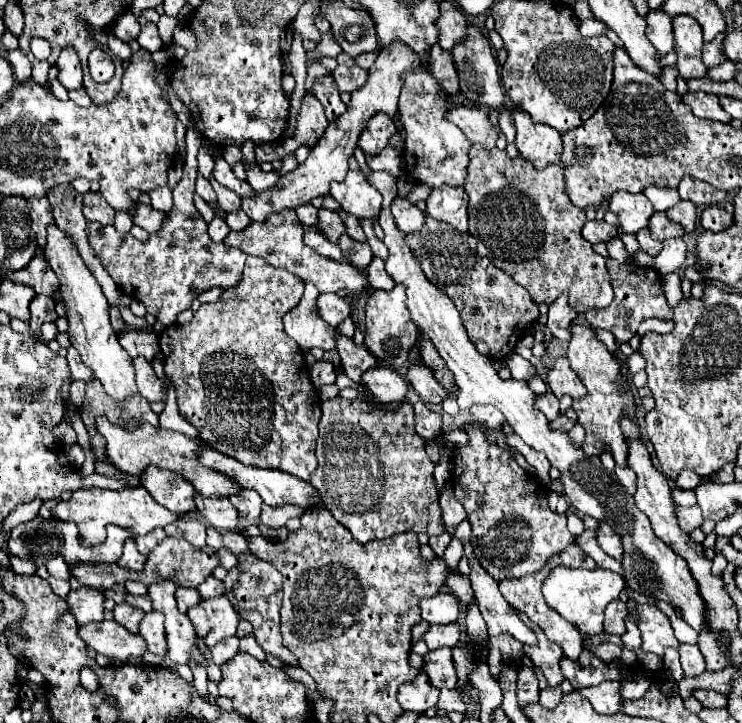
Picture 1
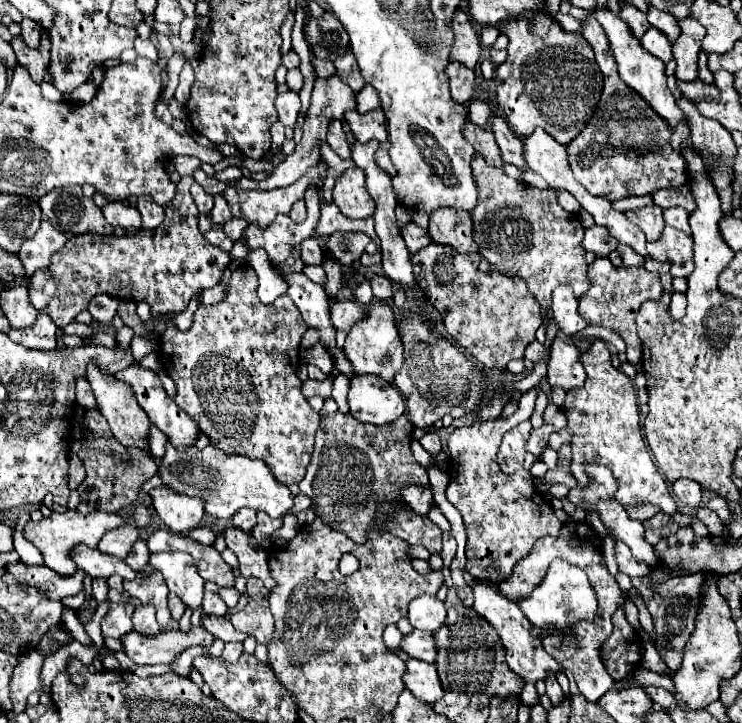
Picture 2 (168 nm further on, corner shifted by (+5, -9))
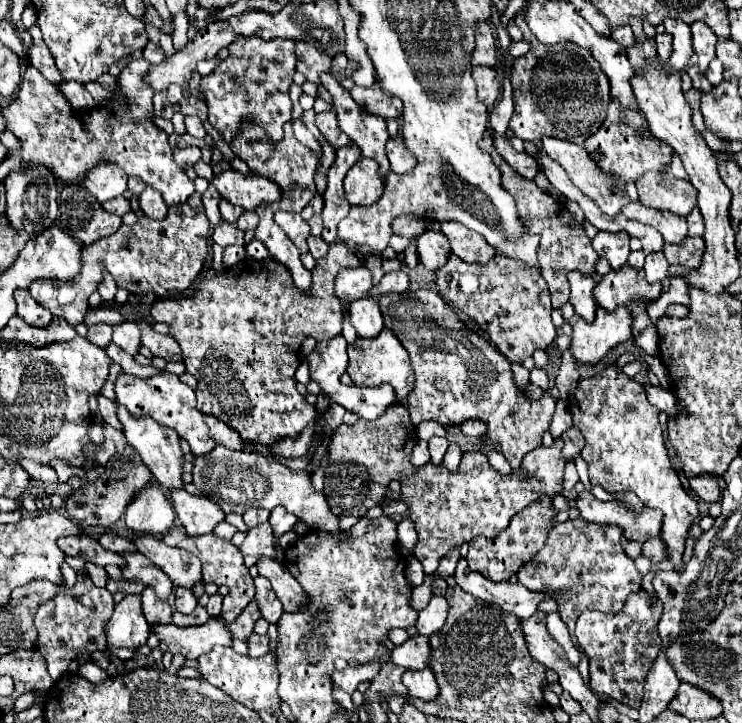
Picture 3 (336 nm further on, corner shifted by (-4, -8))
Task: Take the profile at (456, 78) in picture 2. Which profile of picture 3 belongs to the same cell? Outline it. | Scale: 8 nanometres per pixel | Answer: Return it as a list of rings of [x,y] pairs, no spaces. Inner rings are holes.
[[[474,66],[472,76],[478,84],[478,98],[490,108],[498,102],[500,92],[502,92],[502,82],[498,80],[498,72],[494,68],[486,66]]]

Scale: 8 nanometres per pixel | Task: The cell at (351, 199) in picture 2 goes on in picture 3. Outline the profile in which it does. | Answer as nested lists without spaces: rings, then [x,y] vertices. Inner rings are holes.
[[[360,158],[344,178],[346,198],[354,206],[370,206],[384,192],[384,180],[378,172],[378,162],[370,158]]]

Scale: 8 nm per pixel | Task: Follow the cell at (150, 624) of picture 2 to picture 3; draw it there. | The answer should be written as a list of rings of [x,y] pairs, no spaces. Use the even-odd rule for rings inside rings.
[[[144,588],[142,590],[142,610],[144,616],[148,620],[148,624],[168,624],[172,620],[172,608],[166,600],[158,600],[158,596],[154,596],[152,588]]]

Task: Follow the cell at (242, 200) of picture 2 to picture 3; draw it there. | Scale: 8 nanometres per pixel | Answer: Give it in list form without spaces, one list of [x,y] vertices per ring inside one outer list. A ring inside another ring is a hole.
[[[224,170],[210,178],[210,184],[216,186],[220,196],[232,204],[242,206],[244,210],[254,210],[260,204],[278,202],[280,188],[262,176],[244,176],[236,170]]]

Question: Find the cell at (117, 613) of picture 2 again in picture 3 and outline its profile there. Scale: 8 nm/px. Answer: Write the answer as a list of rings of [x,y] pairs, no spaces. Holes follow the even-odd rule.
[[[124,596],[104,628],[110,648],[130,648],[138,650],[146,644],[150,636],[150,626],[140,608],[140,596]]]

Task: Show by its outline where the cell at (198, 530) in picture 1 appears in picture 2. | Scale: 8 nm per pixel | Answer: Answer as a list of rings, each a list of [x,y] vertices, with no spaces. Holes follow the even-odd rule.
[[[197,527],[197,529],[189,531],[187,537],[191,537],[193,541],[197,541],[201,545],[213,545],[213,541],[215,541],[215,533],[209,527]]]

